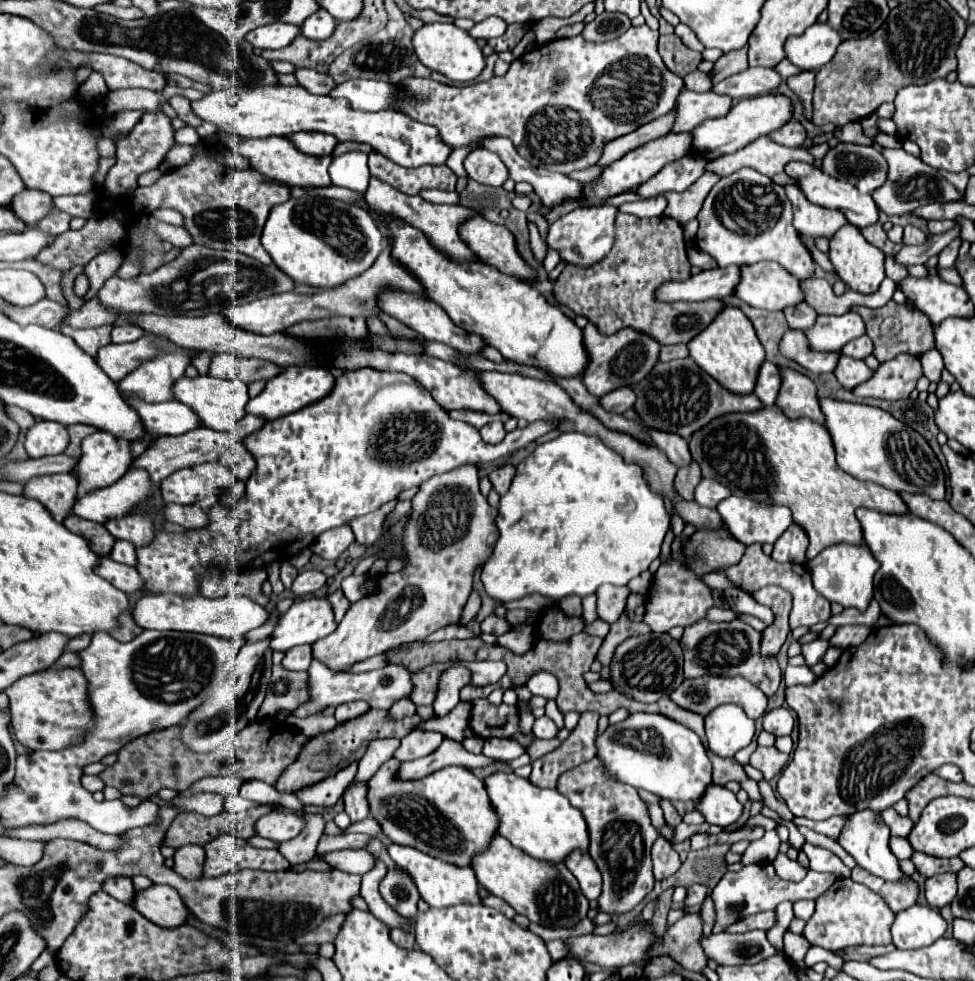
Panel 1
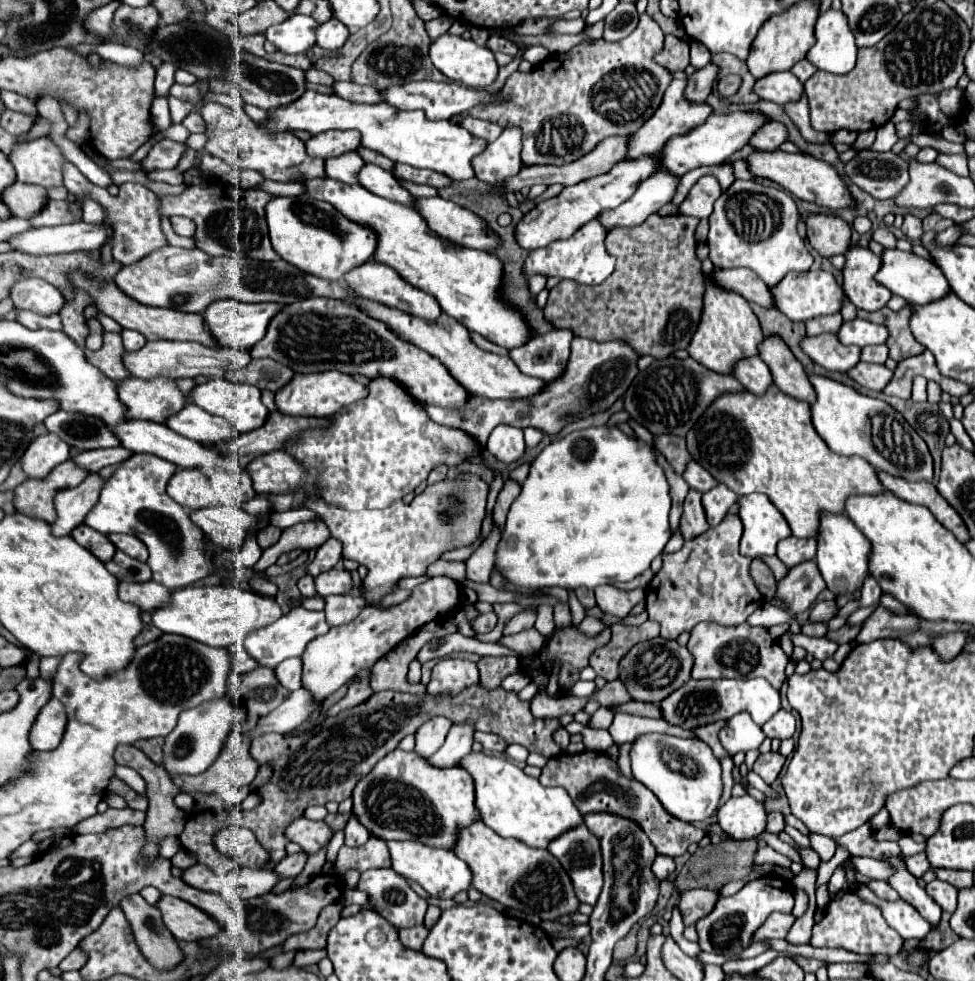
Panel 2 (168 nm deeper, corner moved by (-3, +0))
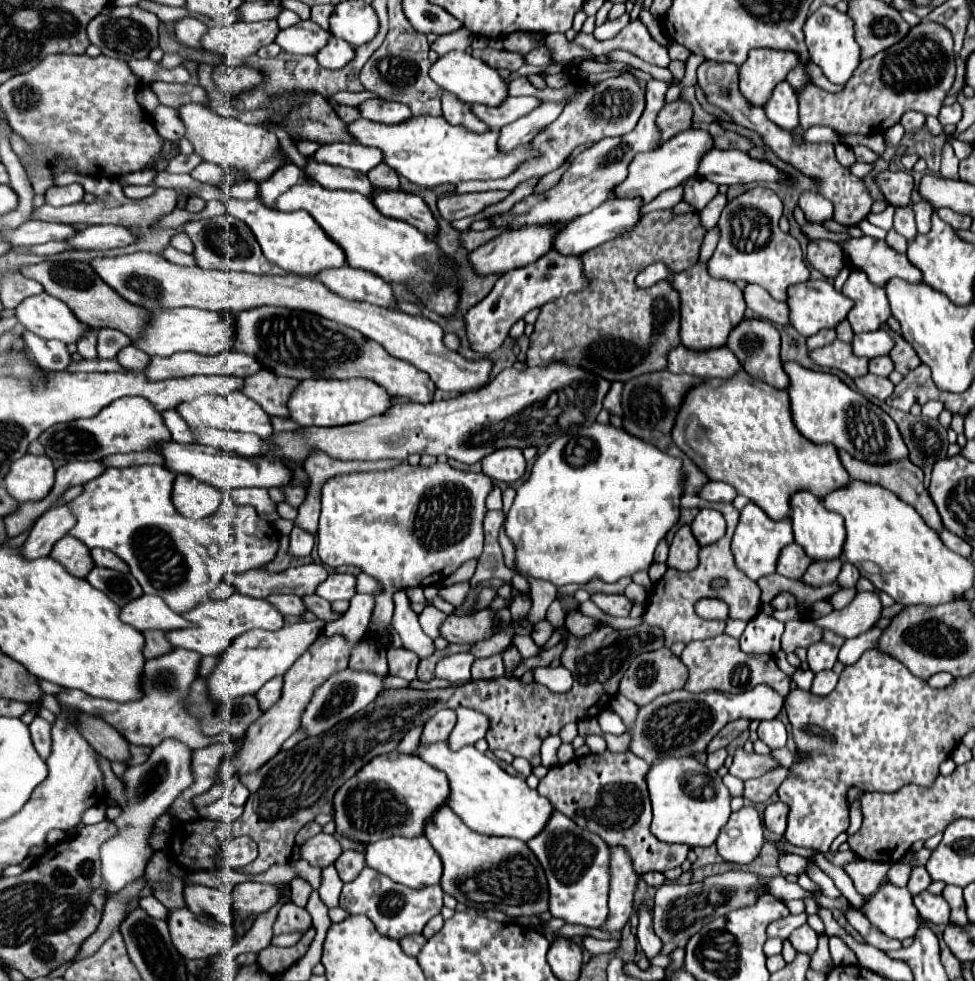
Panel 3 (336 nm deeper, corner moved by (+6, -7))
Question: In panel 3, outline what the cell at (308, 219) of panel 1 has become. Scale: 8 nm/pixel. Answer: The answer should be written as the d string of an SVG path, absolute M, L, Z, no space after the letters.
M232 195L224 197L222 201L226 203L228 215L244 221L252 229L266 259L286 269L288 273L296 273L302 277L314 277L322 269L346 265L344 251L334 241L328 239L328 235L320 229L320 225L308 213L304 211L282 213L278 209L270 209L262 205L258 199L234 199Z

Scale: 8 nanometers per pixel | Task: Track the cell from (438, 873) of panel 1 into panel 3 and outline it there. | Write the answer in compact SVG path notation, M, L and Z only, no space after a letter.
M396 835L396 837L388 837L388 839L380 839L376 843L370 843L370 845L366 845L366 863L368 863L368 867L388 875L392 881L414 887L414 889L440 883L440 877L442 877L442 861L426 837L408 839L408 837Z

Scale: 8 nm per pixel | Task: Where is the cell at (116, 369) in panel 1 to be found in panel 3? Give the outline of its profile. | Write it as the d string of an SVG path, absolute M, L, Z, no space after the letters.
M236 349L222 351L220 355L198 355L198 353L176 353L172 357L152 357L146 367L148 379L172 379L188 375L236 375L250 377L260 371L262 365Z

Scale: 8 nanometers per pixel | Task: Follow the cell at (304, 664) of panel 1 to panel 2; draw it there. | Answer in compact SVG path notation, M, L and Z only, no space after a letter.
M293 658L293 660L285 660L275 668L275 674L279 678L279 682L289 688L289 690L297 690L301 688L301 658Z

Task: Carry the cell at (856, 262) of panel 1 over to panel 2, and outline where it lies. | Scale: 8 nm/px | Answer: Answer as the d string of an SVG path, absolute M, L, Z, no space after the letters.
M855 244L849 246L849 252L845 252L843 290L857 308L875 312L889 302L891 292L875 280L879 268L881 258L875 256L869 248Z

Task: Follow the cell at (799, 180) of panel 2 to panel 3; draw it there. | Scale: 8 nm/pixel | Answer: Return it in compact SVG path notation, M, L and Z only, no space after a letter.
M708 151L700 159L700 177L718 185L744 185L752 181L786 181L786 175L770 163L748 157L742 151Z

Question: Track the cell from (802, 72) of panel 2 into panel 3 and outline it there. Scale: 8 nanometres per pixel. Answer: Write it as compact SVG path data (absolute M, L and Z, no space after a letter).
M810 65L808 67L808 71L810 71L810 77L812 77L812 83L816 83L818 87L822 87L824 91L830 91L830 93L838 93L838 91L842 91L844 87L842 85L834 85L834 83L830 83L826 77L824 77L824 73L822 73L822 69L818 67L818 65Z

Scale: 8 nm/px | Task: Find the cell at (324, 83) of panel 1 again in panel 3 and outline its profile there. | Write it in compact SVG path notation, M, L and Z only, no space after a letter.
M368 99L358 107L358 111L362 113L364 119L374 123L402 123L404 119L414 117L406 105L384 99Z

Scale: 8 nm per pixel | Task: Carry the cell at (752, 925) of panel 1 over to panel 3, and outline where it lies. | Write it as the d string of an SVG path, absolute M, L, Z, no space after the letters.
M802 913L802 915L788 915L788 917L784 917L784 919L776 919L774 923L770 923L768 925L768 937L782 937L782 939L788 939L788 935L794 931L794 929L798 929L798 927L802 927L804 923L806 923L806 913Z

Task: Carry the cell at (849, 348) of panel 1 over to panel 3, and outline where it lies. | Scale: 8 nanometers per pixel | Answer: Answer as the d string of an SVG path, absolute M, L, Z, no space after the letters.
M874 357L870 361L870 373L874 375L880 375L880 377L888 377L892 371L894 371L894 363L890 357Z

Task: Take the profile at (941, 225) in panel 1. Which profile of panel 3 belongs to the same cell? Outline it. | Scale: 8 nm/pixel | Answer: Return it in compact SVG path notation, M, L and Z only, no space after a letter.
M921 200L920 203L912 205L914 213L916 213L916 225L918 225L918 233L928 233L930 231L930 215L932 215L932 205L928 201Z

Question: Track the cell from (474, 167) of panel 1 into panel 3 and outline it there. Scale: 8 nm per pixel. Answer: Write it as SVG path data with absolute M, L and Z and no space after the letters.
M568 99L556 101L556 103L542 103L532 113L528 113L524 117L520 117L518 121L502 127L500 139L498 139L500 149L510 151L520 143L532 141L544 127L548 127L548 123L552 123L560 117L560 111L566 107L566 103L568 103Z

